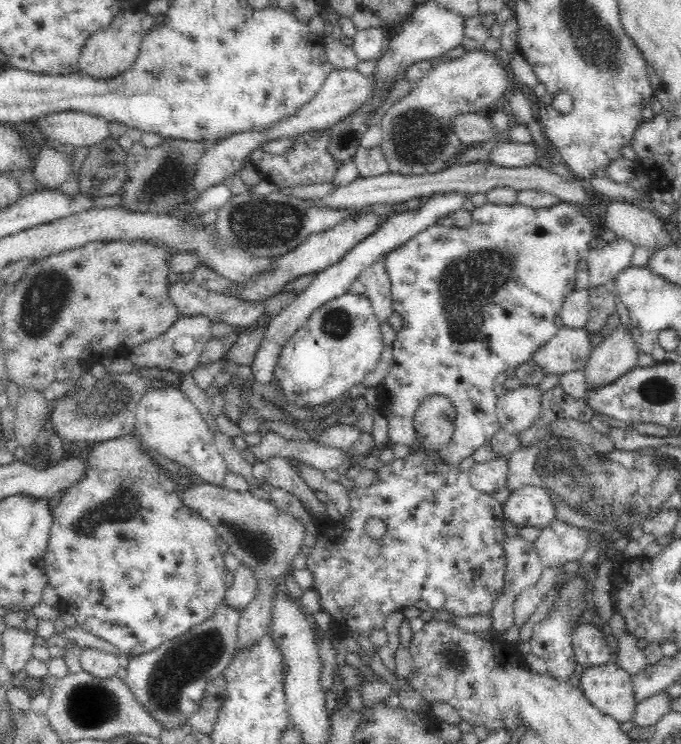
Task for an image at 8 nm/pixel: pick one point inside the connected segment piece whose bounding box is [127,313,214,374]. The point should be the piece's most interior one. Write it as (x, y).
(179, 349)

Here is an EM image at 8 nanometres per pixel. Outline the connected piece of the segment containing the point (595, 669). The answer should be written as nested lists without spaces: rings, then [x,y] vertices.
[[[615,662],[585,667],[580,674],[579,687],[585,697],[606,716],[611,716],[619,723],[632,720],[635,709],[634,693],[632,690],[631,674],[620,668]]]

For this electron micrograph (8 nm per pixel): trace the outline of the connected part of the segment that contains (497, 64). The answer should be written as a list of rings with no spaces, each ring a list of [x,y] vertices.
[[[480,48],[440,62],[413,84],[412,90],[379,122],[383,133],[380,147],[389,163],[389,173],[416,176],[456,166],[456,155],[464,145],[449,128],[449,120],[462,113],[484,113],[491,104],[501,104],[512,85],[512,71],[496,55]]]

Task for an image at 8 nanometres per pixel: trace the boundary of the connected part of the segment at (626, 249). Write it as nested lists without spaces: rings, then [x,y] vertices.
[[[616,238],[610,242],[598,242],[586,255],[586,288],[609,286],[624,268],[630,267],[635,246],[627,240]]]

